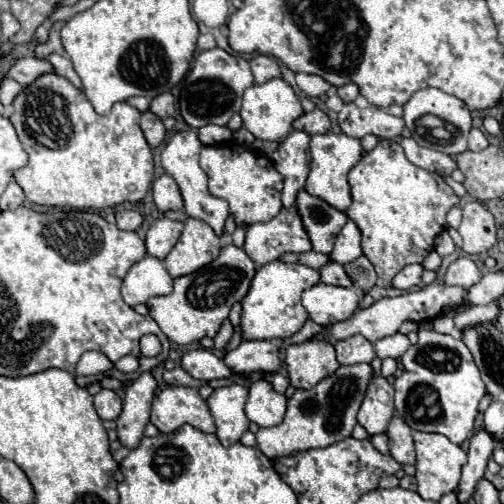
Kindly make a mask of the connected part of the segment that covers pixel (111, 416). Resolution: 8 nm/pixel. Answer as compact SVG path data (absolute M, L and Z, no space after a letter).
M103 388L99 394L95 394L95 412L101 420L115 420L121 414L121 398L113 392Z

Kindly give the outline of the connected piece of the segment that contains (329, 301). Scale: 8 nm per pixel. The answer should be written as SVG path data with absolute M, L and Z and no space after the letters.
M315 284L303 292L301 298L309 318L321 326L331 326L335 322L347 320L359 306L359 296L353 288Z

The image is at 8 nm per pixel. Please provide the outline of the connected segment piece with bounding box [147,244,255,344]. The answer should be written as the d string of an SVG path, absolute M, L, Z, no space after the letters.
M227 244L223 246L219 258L209 264L209 270L203 268L189 276L181 276L175 280L171 294L149 298L149 314L159 324L163 334L175 344L193 344L203 336L213 338L219 332L223 320L227 320L231 306L241 302L249 292L253 276L255 262L245 254L243 248Z

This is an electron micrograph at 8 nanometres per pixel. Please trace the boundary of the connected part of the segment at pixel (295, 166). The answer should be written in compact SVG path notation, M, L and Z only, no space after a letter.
M291 130L271 156L277 172L285 178L285 188L281 192L283 206L289 208L297 200L297 192L305 188L309 174L309 134L301 130Z

